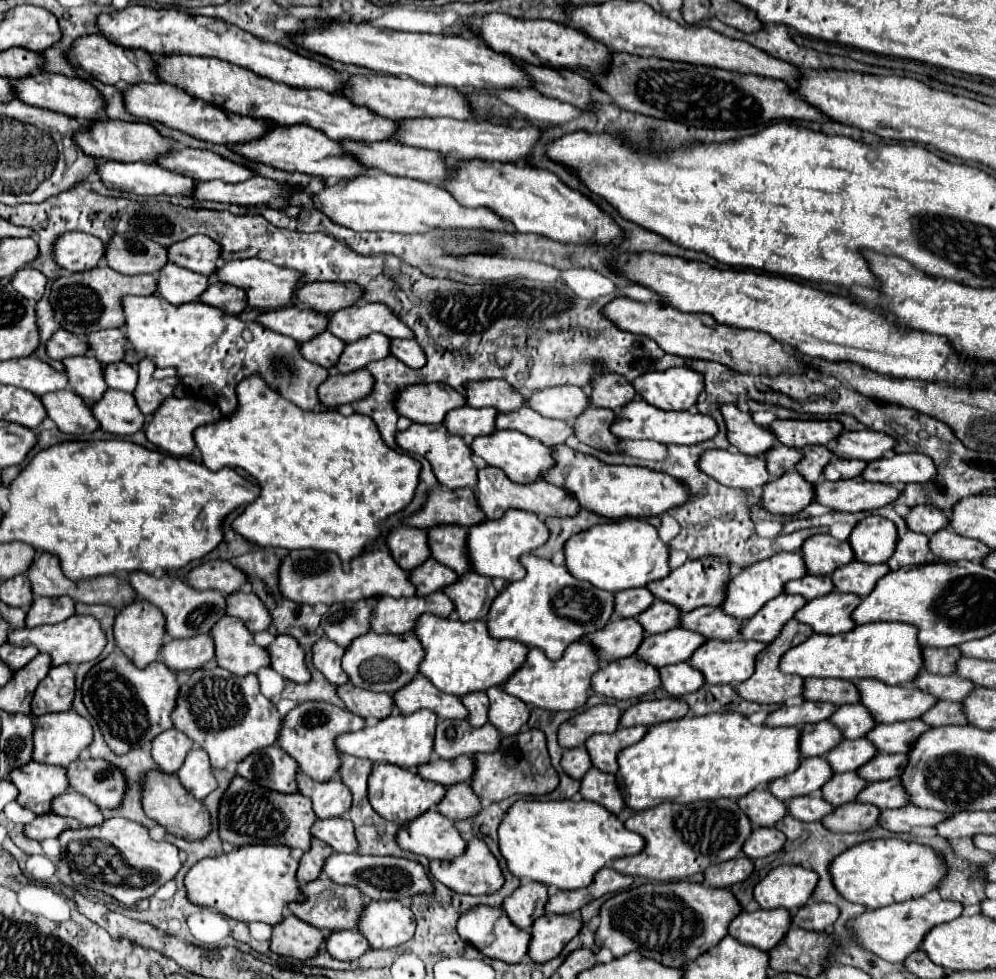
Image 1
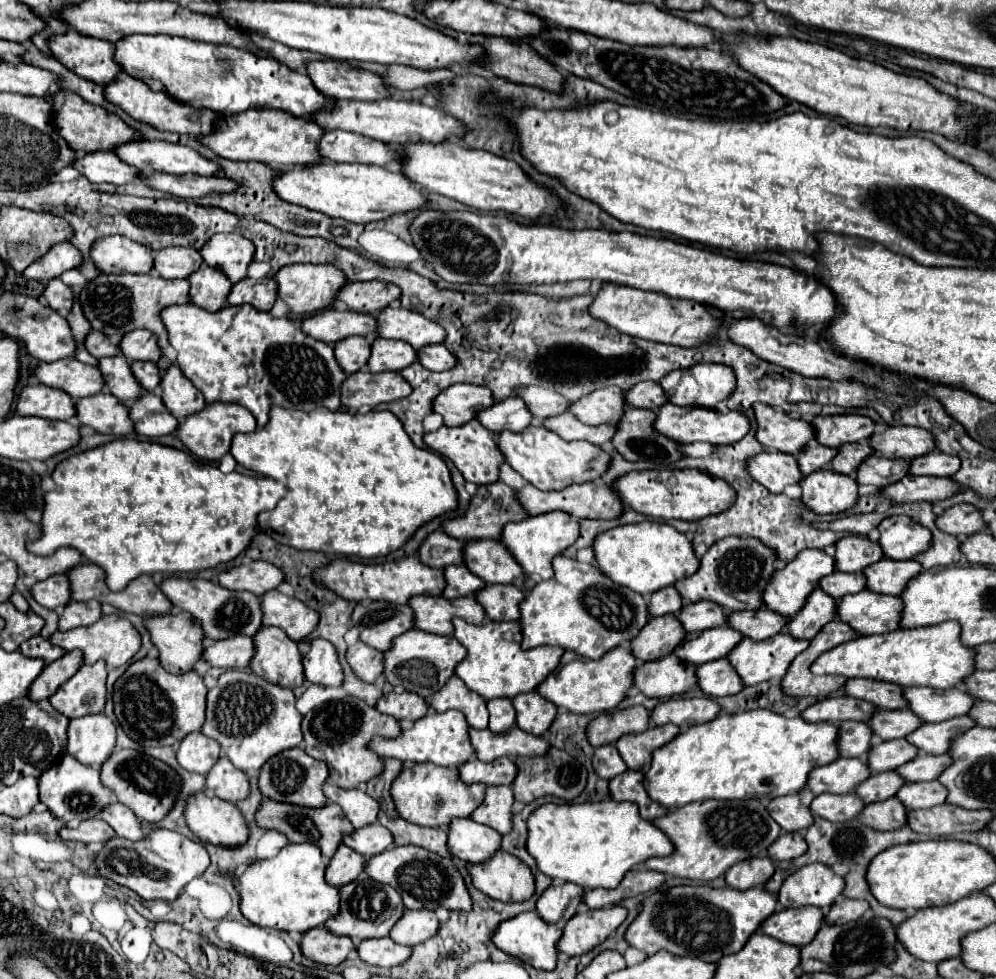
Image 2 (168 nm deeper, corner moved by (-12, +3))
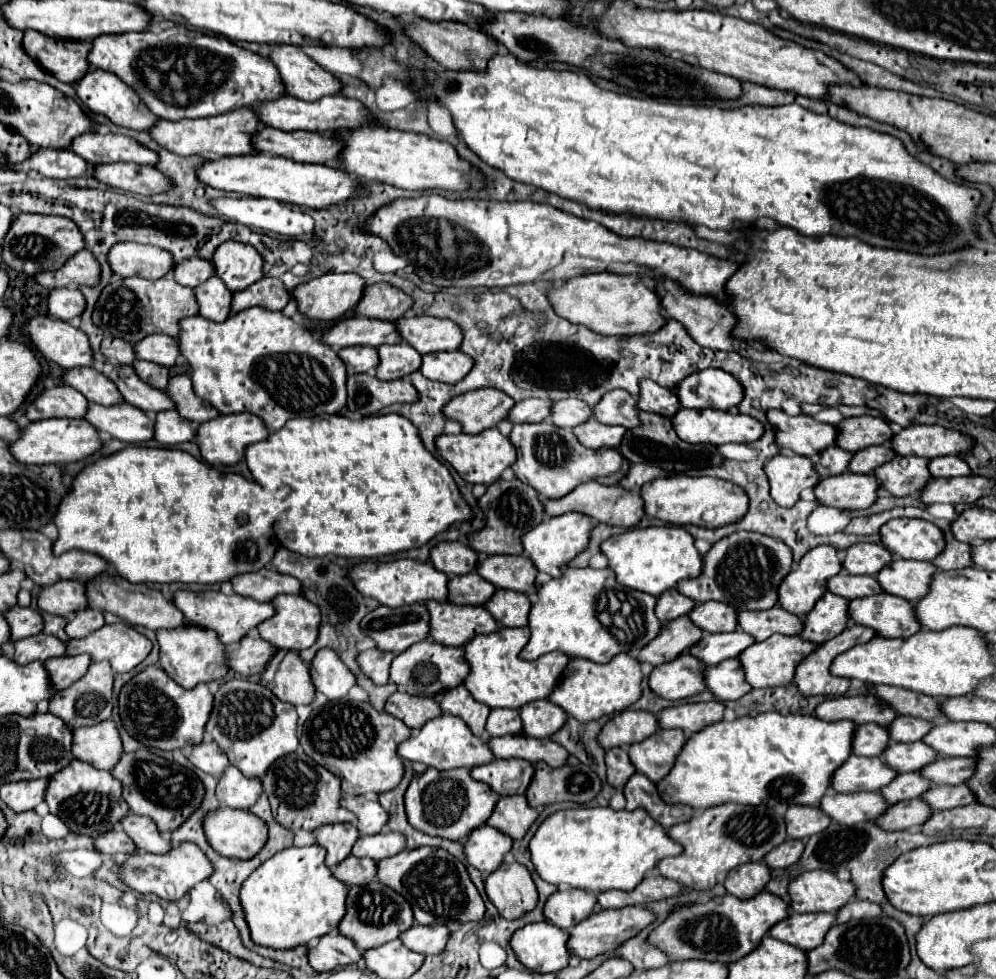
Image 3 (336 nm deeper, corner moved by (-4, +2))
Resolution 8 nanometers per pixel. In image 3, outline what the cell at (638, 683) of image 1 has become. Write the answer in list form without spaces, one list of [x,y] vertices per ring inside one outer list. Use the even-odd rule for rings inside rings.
[[[682,654],[680,658],[656,666],[650,674],[650,688],[666,698],[666,700],[684,700],[696,696],[706,688],[704,682],[706,664],[690,654]]]

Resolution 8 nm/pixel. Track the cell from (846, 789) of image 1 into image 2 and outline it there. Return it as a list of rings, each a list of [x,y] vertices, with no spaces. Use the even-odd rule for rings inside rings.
[[[886,771],[886,773],[874,773],[864,779],[860,785],[856,785],[854,793],[864,801],[864,803],[874,803],[874,801],[884,801],[894,797],[896,789],[904,785],[904,779],[896,771]]]

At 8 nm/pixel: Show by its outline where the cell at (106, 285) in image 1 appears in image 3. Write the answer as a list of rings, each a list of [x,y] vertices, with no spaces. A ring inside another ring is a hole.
[[[164,276],[160,280],[144,280],[144,278],[114,278],[100,294],[100,300],[94,310],[96,326],[100,326],[106,334],[124,338],[132,344],[138,344],[140,338],[150,334],[180,334],[180,320],[198,314],[198,302],[192,288],[180,286],[172,276]]]

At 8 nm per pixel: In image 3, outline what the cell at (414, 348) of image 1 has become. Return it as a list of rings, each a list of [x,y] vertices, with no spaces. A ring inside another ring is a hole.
[[[434,352],[422,356],[422,368],[420,372],[428,380],[444,382],[444,384],[456,384],[468,376],[472,370],[474,360],[468,354],[456,352]]]

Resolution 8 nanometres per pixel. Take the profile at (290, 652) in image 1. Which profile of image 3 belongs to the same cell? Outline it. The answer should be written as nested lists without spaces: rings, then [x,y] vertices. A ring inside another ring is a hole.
[[[320,650],[310,662],[312,680],[318,692],[326,694],[330,700],[340,700],[356,686],[356,676],[332,654],[332,650]]]

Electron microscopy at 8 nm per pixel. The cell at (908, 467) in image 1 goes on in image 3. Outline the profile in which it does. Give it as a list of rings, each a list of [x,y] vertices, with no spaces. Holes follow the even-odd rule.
[[[960,456],[932,458],[928,466],[930,466],[930,472],[932,472],[934,478],[940,478],[940,476],[944,476],[944,478],[956,478],[956,476],[968,476],[968,474],[972,474],[970,466]]]

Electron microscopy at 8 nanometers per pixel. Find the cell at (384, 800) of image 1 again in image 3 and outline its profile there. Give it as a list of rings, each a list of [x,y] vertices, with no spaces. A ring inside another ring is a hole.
[[[430,768],[410,782],[404,796],[408,822],[412,822],[412,826],[424,830],[426,834],[448,840],[466,840],[472,830],[484,826],[492,816],[498,800],[500,794],[496,794],[488,784],[474,780],[468,768],[444,772]]]

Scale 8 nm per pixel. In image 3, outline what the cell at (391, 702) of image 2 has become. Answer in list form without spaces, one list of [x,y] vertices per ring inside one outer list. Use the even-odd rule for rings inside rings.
[[[400,690],[388,698],[384,710],[388,714],[400,718],[412,730],[422,728],[428,720],[442,714],[440,704],[434,698],[420,698],[420,696],[408,694],[408,692],[400,692]]]

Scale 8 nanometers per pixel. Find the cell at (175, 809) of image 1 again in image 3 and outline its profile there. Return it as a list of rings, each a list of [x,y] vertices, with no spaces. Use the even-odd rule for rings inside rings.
[[[224,806],[206,814],[204,832],[220,856],[238,860],[254,858],[268,840],[268,826],[258,816]]]

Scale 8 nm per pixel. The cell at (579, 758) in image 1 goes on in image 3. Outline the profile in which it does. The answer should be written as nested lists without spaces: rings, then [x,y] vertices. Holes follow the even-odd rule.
[[[612,748],[606,754],[606,768],[608,768],[608,784],[614,788],[624,788],[628,778],[636,772],[634,764],[628,758],[626,748]]]

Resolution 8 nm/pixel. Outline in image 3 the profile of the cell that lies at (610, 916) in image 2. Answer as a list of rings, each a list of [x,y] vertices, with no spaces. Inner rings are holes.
[[[628,906],[628,908],[618,908],[618,910],[596,912],[570,930],[568,950],[572,950],[572,954],[578,958],[596,958],[600,954],[610,954],[626,940],[638,936],[640,930],[650,926],[654,920],[656,920],[656,914],[644,906],[632,906],[632,908]]]

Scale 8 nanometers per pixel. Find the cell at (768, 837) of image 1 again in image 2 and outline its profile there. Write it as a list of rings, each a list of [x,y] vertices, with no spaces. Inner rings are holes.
[[[782,833],[770,847],[768,847],[768,857],[772,861],[782,861],[782,859],[794,859],[800,857],[806,851],[806,841],[804,837],[796,833]]]

